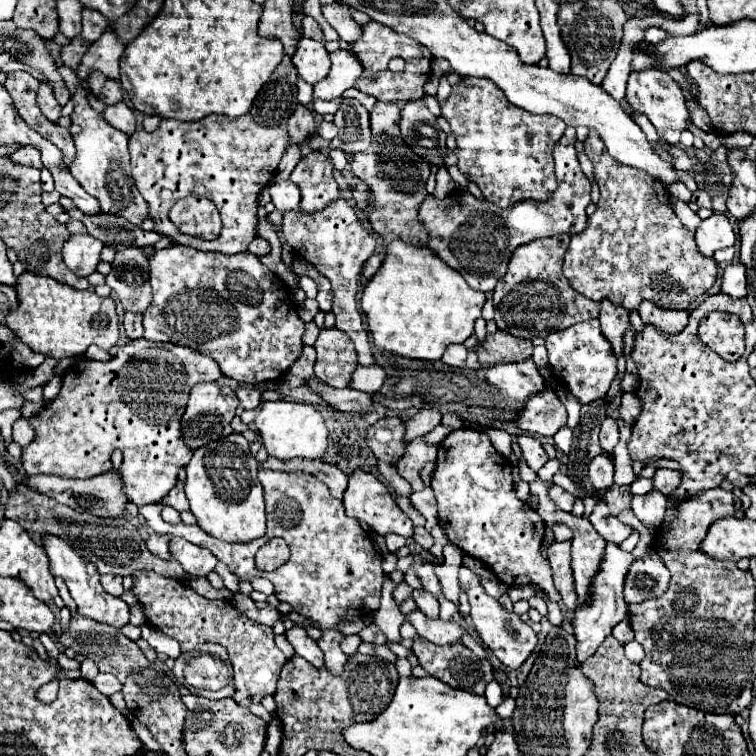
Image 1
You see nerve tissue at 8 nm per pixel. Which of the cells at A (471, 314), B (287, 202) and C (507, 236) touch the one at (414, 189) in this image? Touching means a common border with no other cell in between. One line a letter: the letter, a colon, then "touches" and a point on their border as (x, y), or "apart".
A: touches (406, 242)
B: apart
C: touches (421, 222)

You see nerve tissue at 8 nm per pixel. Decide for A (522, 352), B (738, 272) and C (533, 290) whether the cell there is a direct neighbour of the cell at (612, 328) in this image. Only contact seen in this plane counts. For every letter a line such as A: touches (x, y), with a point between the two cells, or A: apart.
A: apart
B: apart
C: touches (600, 309)

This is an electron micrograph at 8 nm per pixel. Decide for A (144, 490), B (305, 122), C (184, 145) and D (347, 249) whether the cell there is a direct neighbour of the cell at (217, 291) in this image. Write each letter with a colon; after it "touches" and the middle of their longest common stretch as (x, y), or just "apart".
A: touches (190, 348)
B: apart
C: touches (207, 251)
D: apart

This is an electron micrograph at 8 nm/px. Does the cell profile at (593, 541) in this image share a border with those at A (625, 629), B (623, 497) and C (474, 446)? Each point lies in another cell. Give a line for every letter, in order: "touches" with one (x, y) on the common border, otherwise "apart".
A: apart
B: apart
C: touches (540, 516)

